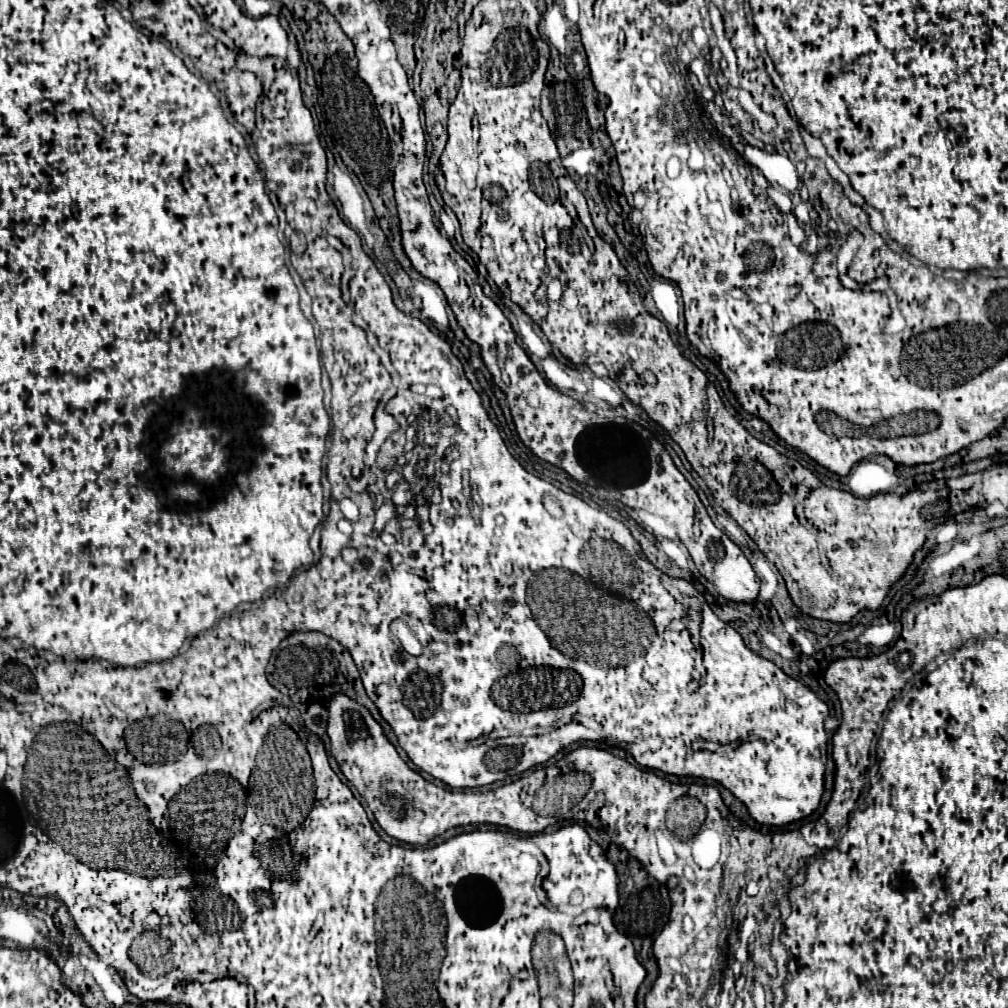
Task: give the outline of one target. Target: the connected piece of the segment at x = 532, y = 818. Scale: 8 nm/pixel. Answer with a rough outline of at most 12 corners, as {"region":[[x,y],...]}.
{"region":[[329,702],[341,772],[391,838],[467,824],[543,832],[533,772],[489,792],[411,770],[369,710]]}

